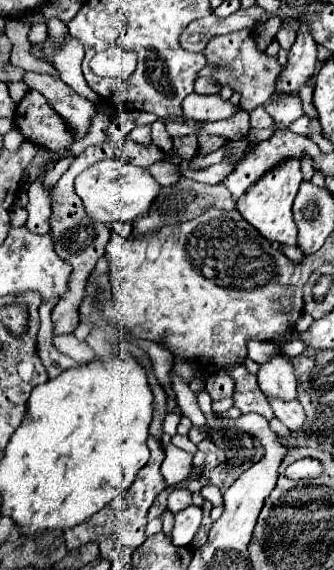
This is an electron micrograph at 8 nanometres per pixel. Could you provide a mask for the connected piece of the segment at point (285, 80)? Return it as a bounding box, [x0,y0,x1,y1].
[277,23,317,93]

